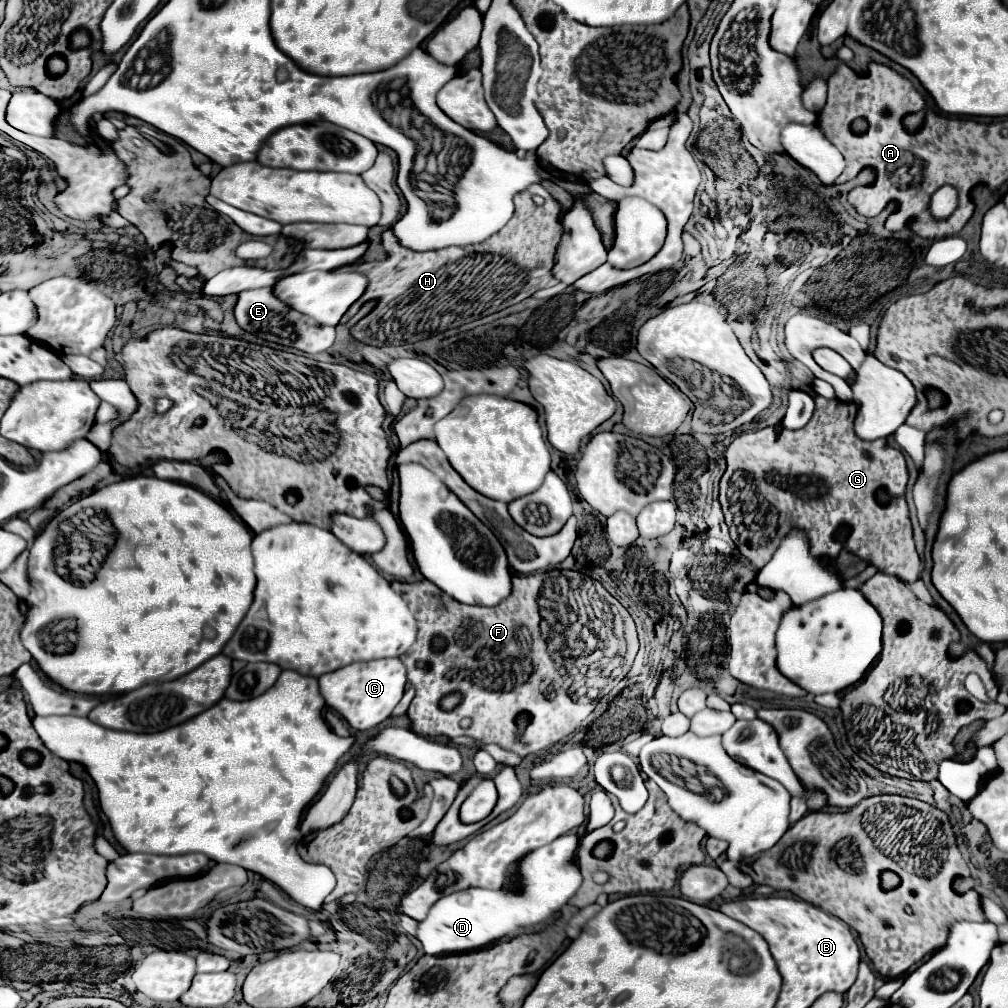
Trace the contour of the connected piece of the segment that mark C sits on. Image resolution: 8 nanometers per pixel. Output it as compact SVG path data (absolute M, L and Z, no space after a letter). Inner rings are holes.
M399 658L349 664L349 668L339 668L337 672L329 672L319 678L321 694L327 706L331 706L355 730L371 730L383 720L387 720L393 708L403 698L405 682L407 682L407 672L405 664Z

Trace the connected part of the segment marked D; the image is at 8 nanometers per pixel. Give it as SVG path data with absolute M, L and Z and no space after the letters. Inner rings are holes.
M569 832L521 858L517 864L517 878L521 888L517 892L507 888L467 888L437 900L437 904L433 904L433 908L429 910L427 918L419 922L415 934L417 940L423 944L425 954L445 956L481 950L501 938L529 932L535 926L547 922L569 902L569 898L581 886L581 872L573 864L575 850L577 834Z

